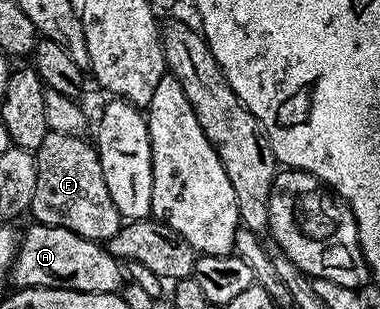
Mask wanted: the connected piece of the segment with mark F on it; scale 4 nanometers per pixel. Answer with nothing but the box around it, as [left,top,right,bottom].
[29,131,121,243]

